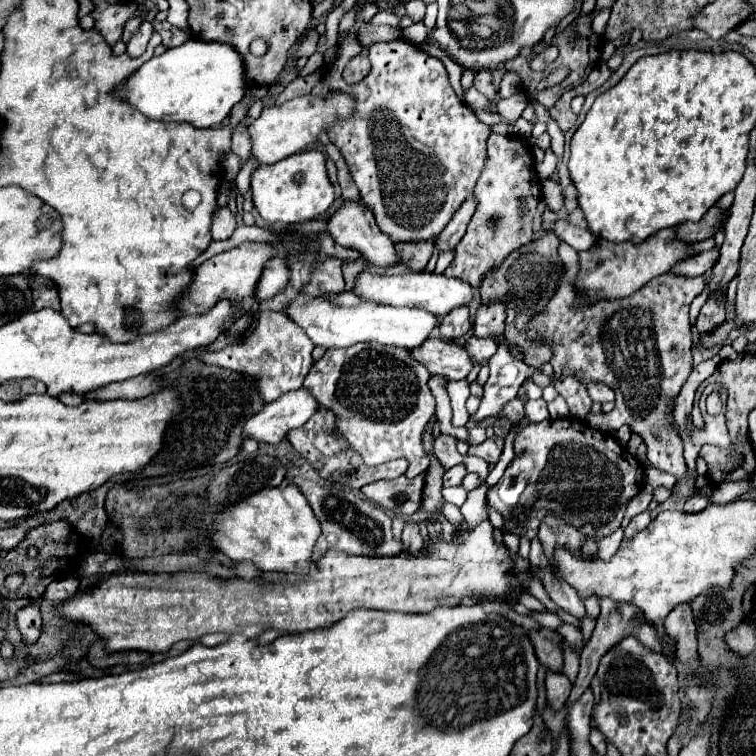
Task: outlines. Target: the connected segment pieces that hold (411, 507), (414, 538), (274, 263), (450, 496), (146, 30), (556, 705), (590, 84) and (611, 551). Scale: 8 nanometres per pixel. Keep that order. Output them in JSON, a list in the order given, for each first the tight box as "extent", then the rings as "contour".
[{"extent":[361,473,425,519],"contour":[[[425,473],[417,475],[415,479],[407,479],[405,475],[401,475],[391,481],[369,483],[361,491],[367,499],[381,505],[381,509],[387,509],[393,515],[407,519],[421,507],[423,487],[425,487]]]},{"extent":[403,521,423,555],"contour":[[[407,521],[405,529],[403,529],[403,543],[409,545],[411,555],[417,555],[417,553],[421,551],[421,547],[423,547],[423,537],[421,537],[421,533],[419,533],[417,523]]]},{"extent":[255,257,289,301],"contour":[[[273,257],[269,261],[269,265],[265,267],[261,281],[257,285],[257,293],[255,293],[255,301],[265,301],[271,299],[273,295],[277,295],[279,291],[283,291],[289,283],[289,267],[287,267],[289,259],[277,259]]]},{"extent":[441,487,467,507],"contour":[[[443,487],[441,493],[443,493],[445,501],[449,501],[457,507],[461,507],[465,503],[465,497],[467,497],[467,491],[463,487]]]},{"extent":[127,21,153,57],"contour":[[[143,21],[141,27],[133,33],[131,41],[127,43],[127,53],[129,53],[131,57],[143,55],[143,53],[145,53],[145,47],[147,47],[147,43],[149,43],[149,39],[151,39],[151,35],[153,35],[153,25],[151,25],[149,21]]]},{"extent":[545,671,571,711],"contour":[[[547,671],[545,683],[547,683],[547,705],[555,711],[561,711],[571,693],[569,679],[565,675],[553,675],[553,671]]]},{"extent":[579,63,613,95],"contour":[[[599,63],[591,73],[589,73],[589,77],[587,77],[587,81],[585,83],[581,83],[579,85],[579,89],[581,89],[581,93],[585,91],[585,95],[587,93],[591,93],[591,91],[595,91],[597,87],[601,87],[609,77],[613,75],[613,71],[605,65],[605,63]]]},{"extent":[598,528,624,561],"contour":[[[618,528],[613,534],[599,540],[598,557],[602,561],[609,561],[617,552],[624,536],[624,530]]]}]

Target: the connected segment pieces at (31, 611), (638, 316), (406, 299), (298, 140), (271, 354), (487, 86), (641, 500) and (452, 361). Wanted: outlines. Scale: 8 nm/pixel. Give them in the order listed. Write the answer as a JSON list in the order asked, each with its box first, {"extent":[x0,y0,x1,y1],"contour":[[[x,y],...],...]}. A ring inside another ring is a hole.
[{"extent":[17,599,42,644],"contour":[[[36,599],[33,603],[20,609],[17,614],[17,627],[22,634],[23,641],[33,644],[41,634],[42,618],[39,608],[41,599]]]},{"extent":[525,243,705,479],"contour":[[[559,243],[559,257],[567,267],[567,275],[561,281],[561,287],[557,289],[555,297],[547,303],[547,307],[533,315],[525,327],[529,341],[547,343],[553,351],[553,379],[565,379],[565,377],[577,377],[581,383],[587,386],[589,383],[603,381],[615,391],[615,409],[605,415],[587,415],[587,423],[593,429],[619,429],[621,425],[629,425],[633,433],[637,433],[645,445],[647,445],[647,457],[653,467],[677,475],[681,479],[687,471],[685,459],[683,459],[683,443],[677,433],[677,427],[673,427],[673,405],[675,397],[679,395],[681,387],[685,385],[691,369],[693,369],[693,357],[691,357],[691,327],[689,327],[689,305],[691,301],[703,293],[705,277],[683,277],[675,273],[659,275],[657,279],[651,279],[643,289],[639,289],[635,295],[625,299],[603,299],[593,305],[585,305],[581,309],[571,307],[571,301],[575,295],[575,289],[571,285],[571,279],[577,277],[579,271],[579,257],[573,247],[567,243]]]},{"extent":[353,271,473,315],"contour":[[[363,271],[355,277],[355,285],[353,291],[357,297],[365,299],[365,301],[373,301],[379,305],[391,305],[391,307],[419,307],[425,309],[433,315],[447,315],[453,307],[461,307],[467,305],[469,299],[473,297],[473,287],[459,281],[459,279],[449,279],[445,275],[437,275],[437,273],[427,273],[427,271],[419,271],[419,273],[407,273],[407,275],[375,275],[369,271]]]},{"extent":[247,93,355,165],"contour":[[[329,93],[327,99],[321,99],[315,95],[303,95],[283,105],[265,107],[261,111],[261,117],[247,127],[247,133],[251,137],[251,153],[257,165],[271,165],[289,155],[303,151],[307,145],[315,143],[319,133],[331,127],[331,123],[335,123],[337,119],[349,117],[353,113],[353,107],[355,107],[355,99],[343,93]]]},{"extent":[197,311,315,403],"contour":[[[259,311],[257,325],[253,333],[245,337],[245,341],[229,345],[221,351],[207,351],[207,347],[203,347],[197,359],[201,359],[205,365],[225,367],[255,379],[263,403],[271,403],[279,399],[283,393],[297,391],[303,385],[303,379],[313,365],[311,359],[313,349],[315,349],[313,341],[305,335],[305,331],[293,327],[293,321],[287,315],[277,311]]]},{"extent":[473,71,499,101],"contour":[[[479,71],[479,73],[475,73],[473,85],[475,85],[483,95],[487,95],[489,99],[499,101],[499,95],[497,95],[493,83],[491,83],[491,71]]]},{"extent":[623,491,651,529],"contour":[[[641,491],[631,503],[629,503],[629,507],[627,507],[627,513],[625,513],[625,519],[623,519],[623,529],[629,525],[629,521],[637,515],[637,513],[643,513],[643,511],[647,511],[649,509],[649,503],[651,503],[651,493],[647,493],[647,491]]]},{"extent":[411,339,473,379],"contour":[[[427,339],[425,347],[411,351],[411,355],[425,363],[425,367],[433,375],[443,375],[447,379],[465,379],[473,369],[473,361],[467,355],[463,345],[443,341],[443,339]]]}]

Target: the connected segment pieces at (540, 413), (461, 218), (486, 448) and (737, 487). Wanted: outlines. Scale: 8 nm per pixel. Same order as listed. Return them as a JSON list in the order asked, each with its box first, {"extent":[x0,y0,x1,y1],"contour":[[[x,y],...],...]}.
[{"extent":[525,399,549,421],"contour":[[[545,399],[527,401],[527,403],[525,403],[525,417],[527,417],[529,421],[547,421],[547,419],[549,419],[549,411],[547,411]]]},{"extent":[437,195,477,251],"contour":[[[469,195],[463,201],[463,205],[457,209],[457,213],[451,217],[451,221],[447,223],[447,227],[441,231],[441,235],[437,237],[439,251],[449,251],[449,249],[457,247],[457,243],[465,235],[467,223],[471,221],[471,215],[475,213],[475,207],[477,207],[477,199],[473,195]]]},{"extent":[469,435,504,465],"contour":[[[494,435],[487,438],[483,443],[477,446],[470,446],[469,455],[474,455],[483,458],[489,465],[495,465],[502,453],[504,439]]]},{"extent":[713,479,751,503],"contour":[[[743,479],[743,481],[737,481],[737,483],[723,483],[723,485],[717,485],[713,489],[713,503],[731,503],[735,501],[737,497],[741,497],[743,493],[747,493],[751,489],[751,481],[749,479]]]}]

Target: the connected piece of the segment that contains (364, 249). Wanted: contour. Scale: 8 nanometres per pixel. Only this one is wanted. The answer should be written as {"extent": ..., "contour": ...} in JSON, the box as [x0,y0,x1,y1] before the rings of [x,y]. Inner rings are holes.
{"extent":[327,203,399,269],"contour":[[[343,203],[337,213],[331,217],[331,221],[327,223],[327,229],[329,233],[333,235],[333,239],[339,243],[339,245],[345,245],[345,247],[353,247],[353,249],[359,249],[361,255],[375,267],[383,267],[383,269],[389,269],[393,265],[399,263],[399,253],[395,251],[395,245],[393,241],[389,239],[389,235],[381,233],[375,219],[373,219],[373,213],[369,207],[365,205],[359,205],[359,203]]]}

